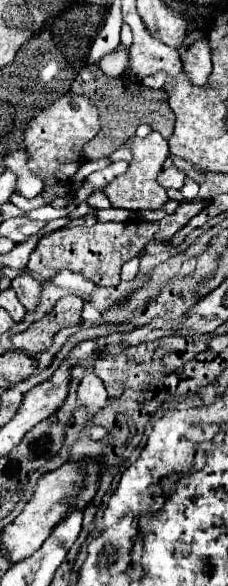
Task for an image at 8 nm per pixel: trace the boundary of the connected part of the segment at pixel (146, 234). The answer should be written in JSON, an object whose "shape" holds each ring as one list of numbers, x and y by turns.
{"shape":[[199,196,193,200,185,200,179,204,179,208,171,216,165,216,159,222,129,220,125,224,97,222,89,228,79,226,79,224,67,226,63,230,57,230,53,234,41,238,35,252,29,256,29,264,27,264,25,272,39,274,43,280,51,280,59,270,71,270,71,272,81,274,83,278,87,278,89,282,93,282,97,286,117,286,121,282,119,276,121,276,121,266,125,262,129,262,135,256,141,256,149,242,161,242,161,244,171,242,175,232,179,232,207,204,209,204,209,200,199,198]]}

